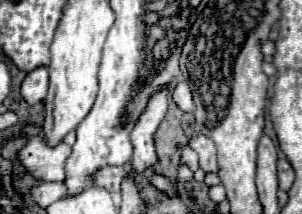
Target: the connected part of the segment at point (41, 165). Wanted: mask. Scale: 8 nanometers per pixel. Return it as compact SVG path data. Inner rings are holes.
M34 135L18 151L18 161L32 177L40 181L62 181L64 163L68 155L70 155L70 145L66 145L64 141L52 147L48 145L46 137Z

